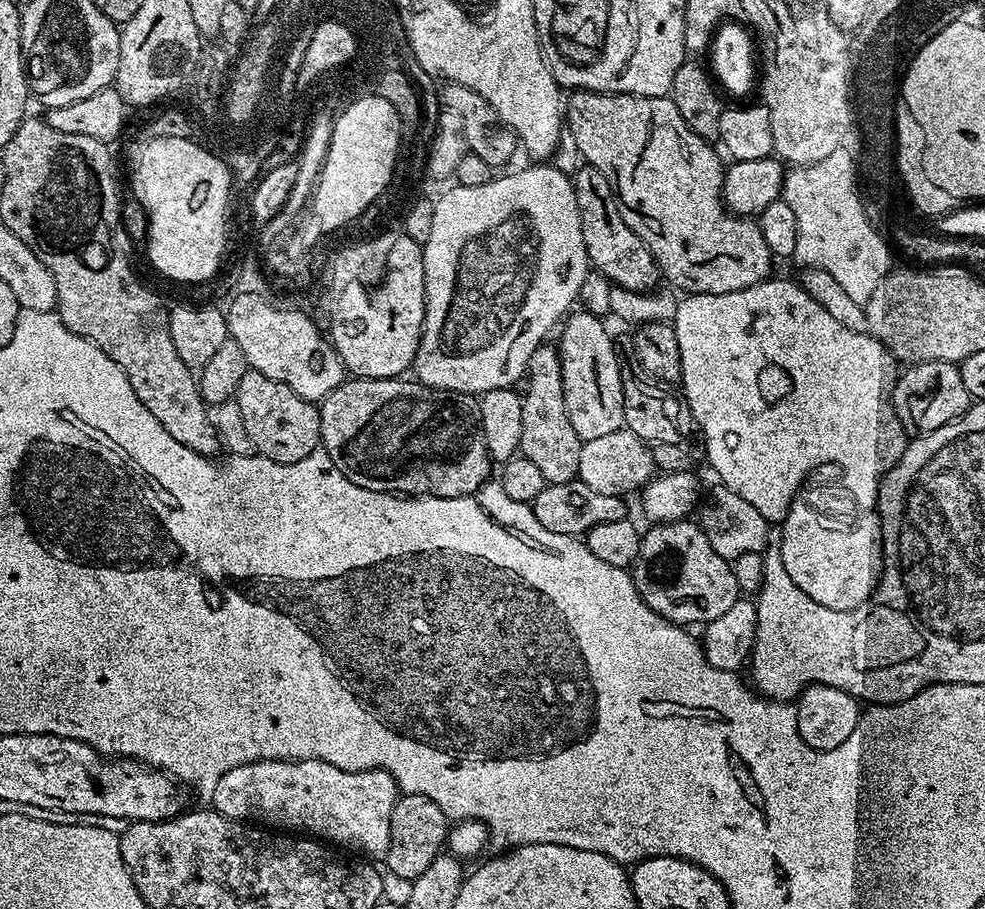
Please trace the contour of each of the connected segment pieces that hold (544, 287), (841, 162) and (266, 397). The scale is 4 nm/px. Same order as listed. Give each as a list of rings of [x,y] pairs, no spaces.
[[[540,162],[532,166],[536,168],[524,168],[521,172],[510,173],[509,176],[497,175],[488,184],[482,186],[452,186],[449,192],[442,193],[435,201],[432,233],[422,245],[424,250],[424,328],[420,332],[420,343],[416,345],[414,361],[415,379],[423,384],[425,389],[483,394],[499,388],[511,388],[516,378],[528,372],[530,358],[536,353],[536,349],[547,341],[544,339],[547,338],[548,331],[552,327],[555,329],[569,315],[573,307],[572,303],[574,305],[577,303],[580,287],[590,270],[588,251],[582,238],[580,211],[569,173],[559,172],[556,168],[547,168],[548,166],[547,163]]]
[[[836,148],[834,154],[826,154],[822,162],[807,166],[796,166],[785,175],[782,198],[794,210],[798,221],[798,246],[795,259],[801,260],[808,268],[821,268],[854,302],[863,304],[874,294],[878,282],[887,276],[893,267],[888,251],[887,239],[881,244],[856,244],[854,228],[840,228],[840,214],[836,214],[836,196],[840,196],[840,186],[848,188],[848,166],[851,156],[842,157],[843,149]]]
[[[249,370],[242,374],[234,399],[238,410],[242,410],[246,434],[250,434],[250,442],[259,455],[289,464],[306,458],[321,447],[319,407],[313,401],[303,400],[294,394],[290,386]]]

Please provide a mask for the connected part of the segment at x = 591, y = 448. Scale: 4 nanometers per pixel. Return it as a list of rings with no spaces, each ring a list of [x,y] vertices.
[[[619,428],[610,434],[583,441],[578,454],[578,479],[598,490],[598,494],[627,497],[628,492],[639,493],[654,476],[651,447],[628,428]]]

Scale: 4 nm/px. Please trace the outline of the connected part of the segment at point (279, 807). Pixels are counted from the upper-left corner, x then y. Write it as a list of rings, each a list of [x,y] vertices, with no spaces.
[[[255,760],[226,770],[214,786],[210,804],[231,820],[285,824],[285,829],[299,830],[333,845],[349,844],[368,856],[384,858],[390,846],[390,818],[397,799],[395,778],[381,768],[343,772],[321,760]]]

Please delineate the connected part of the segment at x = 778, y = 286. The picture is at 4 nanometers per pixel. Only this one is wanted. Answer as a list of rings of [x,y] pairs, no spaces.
[[[769,278],[749,288],[743,288],[730,294],[688,294],[676,305],[674,327],[678,334],[678,350],[682,350],[682,374],[680,384],[684,388],[683,399],[686,408],[692,411],[694,419],[704,431],[704,448],[708,451],[708,460],[717,472],[719,483],[725,484],[734,494],[746,498],[762,518],[772,522],[783,521],[794,497],[801,491],[805,477],[812,468],[832,460],[841,460],[854,473],[854,486],[864,490],[880,490],[880,481],[902,458],[906,447],[906,430],[900,425],[895,410],[892,409],[892,391],[898,375],[897,361],[888,353],[881,340],[868,332],[846,330],[838,318],[822,310],[810,294],[800,287],[795,279],[776,280]]]

